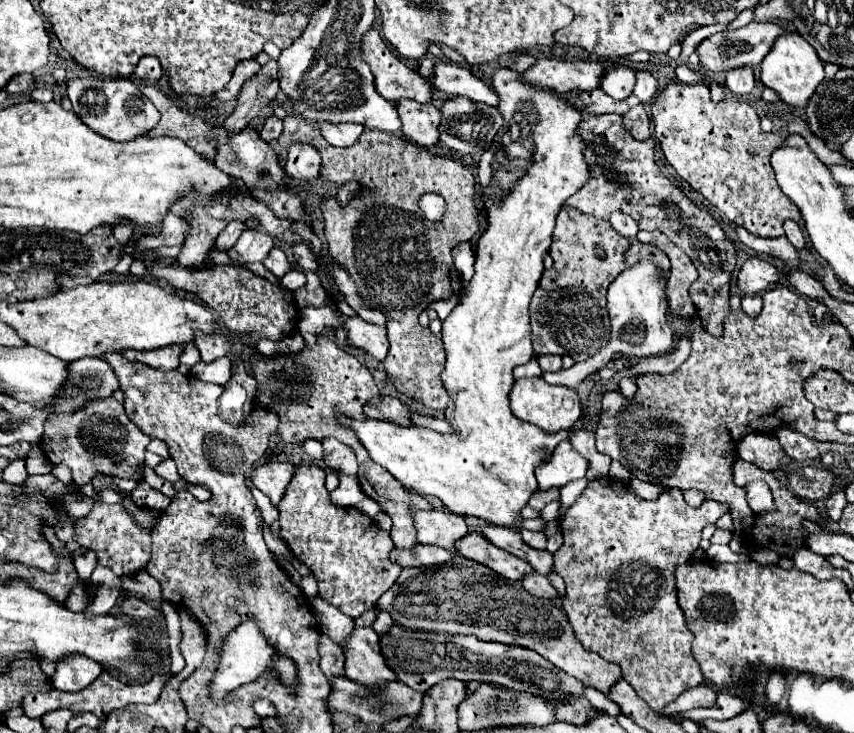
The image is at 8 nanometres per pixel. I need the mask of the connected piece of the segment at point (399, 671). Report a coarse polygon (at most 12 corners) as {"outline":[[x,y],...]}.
{"outline":[[393,625],[387,667],[415,691],[447,677],[547,699],[583,685],[531,649]]}

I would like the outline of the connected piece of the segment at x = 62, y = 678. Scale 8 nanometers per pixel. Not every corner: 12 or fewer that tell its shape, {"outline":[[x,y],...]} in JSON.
{"outline":[[69,655],[57,663],[51,683],[75,693],[103,673],[95,661]]}

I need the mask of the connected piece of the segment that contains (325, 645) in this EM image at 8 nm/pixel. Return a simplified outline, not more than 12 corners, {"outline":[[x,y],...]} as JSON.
{"outline":[[319,635],[319,667],[329,679],[343,675],[343,651]]}

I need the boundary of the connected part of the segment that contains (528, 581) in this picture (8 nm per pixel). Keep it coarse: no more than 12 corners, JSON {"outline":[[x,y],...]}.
{"outline":[[535,573],[525,575],[521,585],[535,597],[555,599],[549,579]]}

